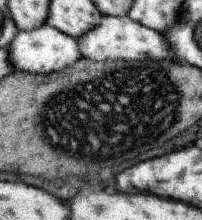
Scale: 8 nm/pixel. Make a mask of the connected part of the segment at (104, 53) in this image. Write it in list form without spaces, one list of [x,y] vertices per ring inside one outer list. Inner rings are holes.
[[[103,16],[99,25],[78,39],[83,58],[91,61],[106,62],[107,60],[123,60],[134,62],[137,60],[154,59],[158,62],[171,60],[174,55],[170,52],[170,45],[162,32],[145,27],[127,16]]]

